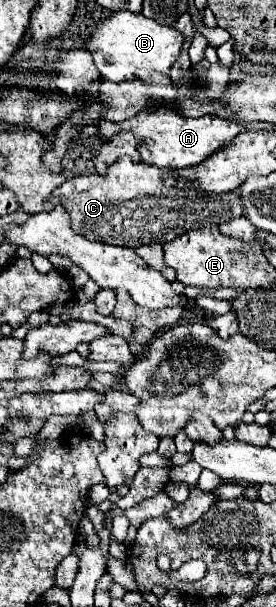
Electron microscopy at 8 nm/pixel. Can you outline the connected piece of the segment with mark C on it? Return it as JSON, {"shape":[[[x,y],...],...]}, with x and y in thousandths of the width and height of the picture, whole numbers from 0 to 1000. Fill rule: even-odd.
{"shape":[[[438,257],[395,277],[388,290],[272,290],[221,303],[207,320],[228,323],[228,343],[250,349],[272,382],[322,395],[475,409],[554,399],[598,402],[678,379],[736,379],[888,356],[880,329],[851,316],[750,320],[707,310],[656,313],[641,306],[598,306],[598,287],[605,280],[591,277],[554,277],[518,267],[489,270],[467,257]]]}

